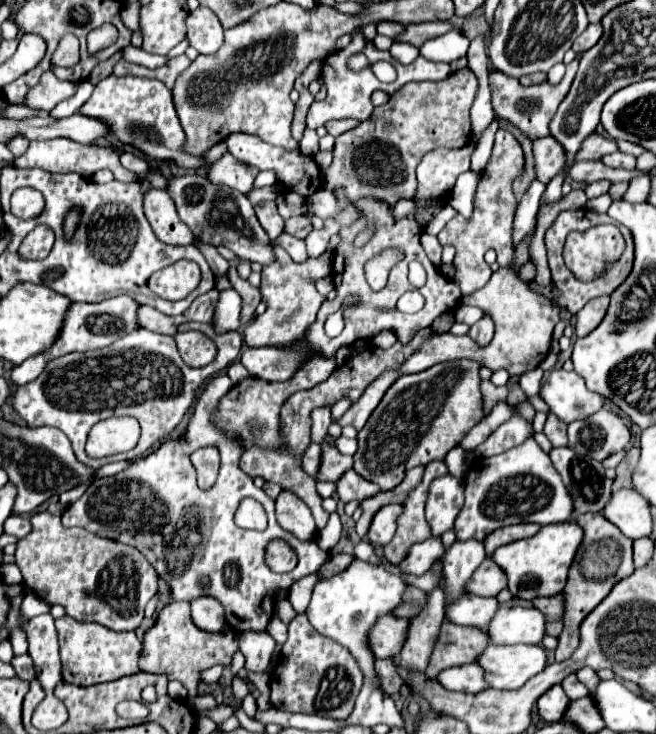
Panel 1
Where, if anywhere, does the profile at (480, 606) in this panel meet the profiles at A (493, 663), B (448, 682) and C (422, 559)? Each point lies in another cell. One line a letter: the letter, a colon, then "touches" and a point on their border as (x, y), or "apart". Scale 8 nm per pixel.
A: apart
B: apart
C: apart

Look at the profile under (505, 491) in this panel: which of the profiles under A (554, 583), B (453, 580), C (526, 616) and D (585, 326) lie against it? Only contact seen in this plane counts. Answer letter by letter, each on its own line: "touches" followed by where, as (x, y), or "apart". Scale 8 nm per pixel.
A: touches (557, 523)
B: touches (469, 538)
C: apart
D: apart

